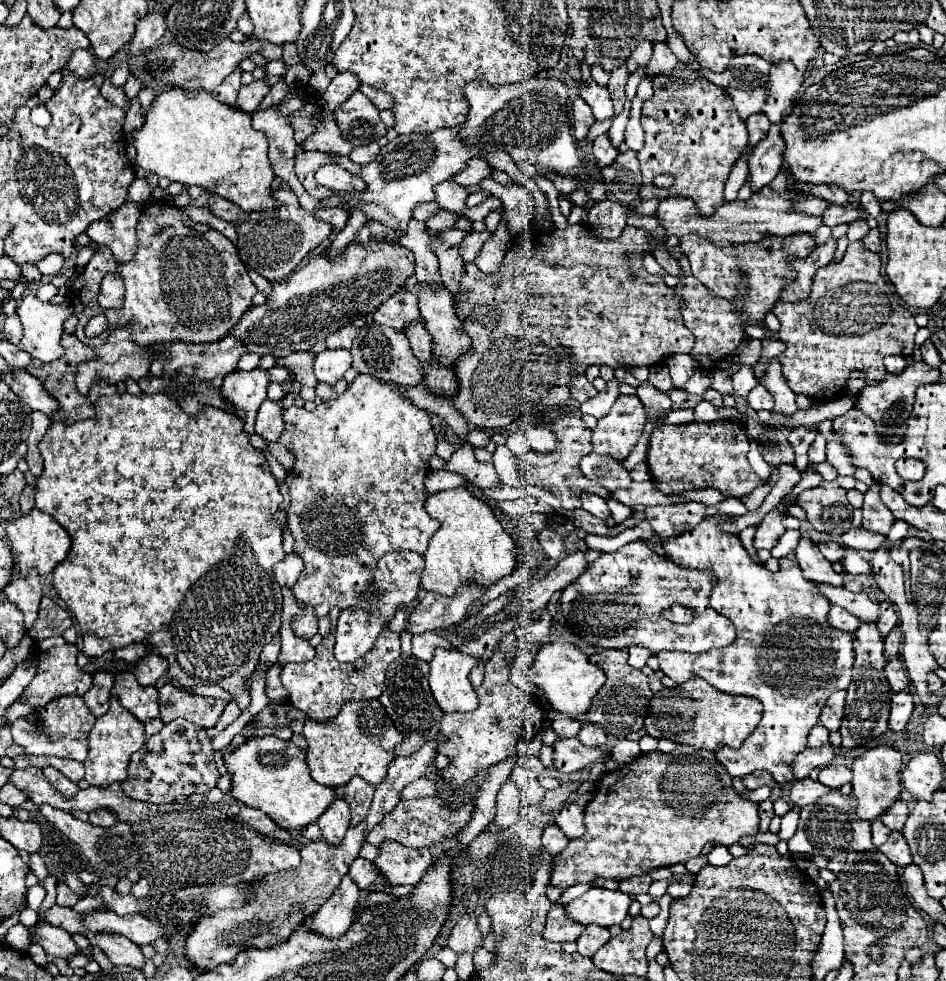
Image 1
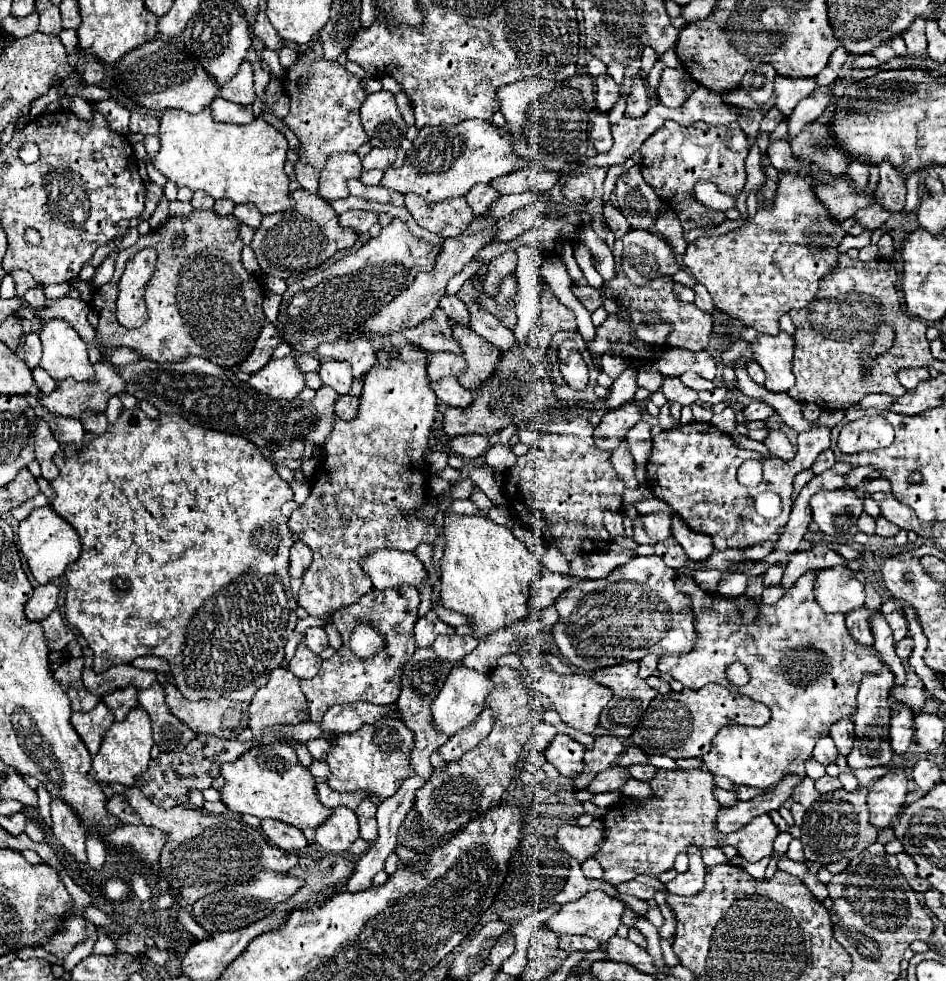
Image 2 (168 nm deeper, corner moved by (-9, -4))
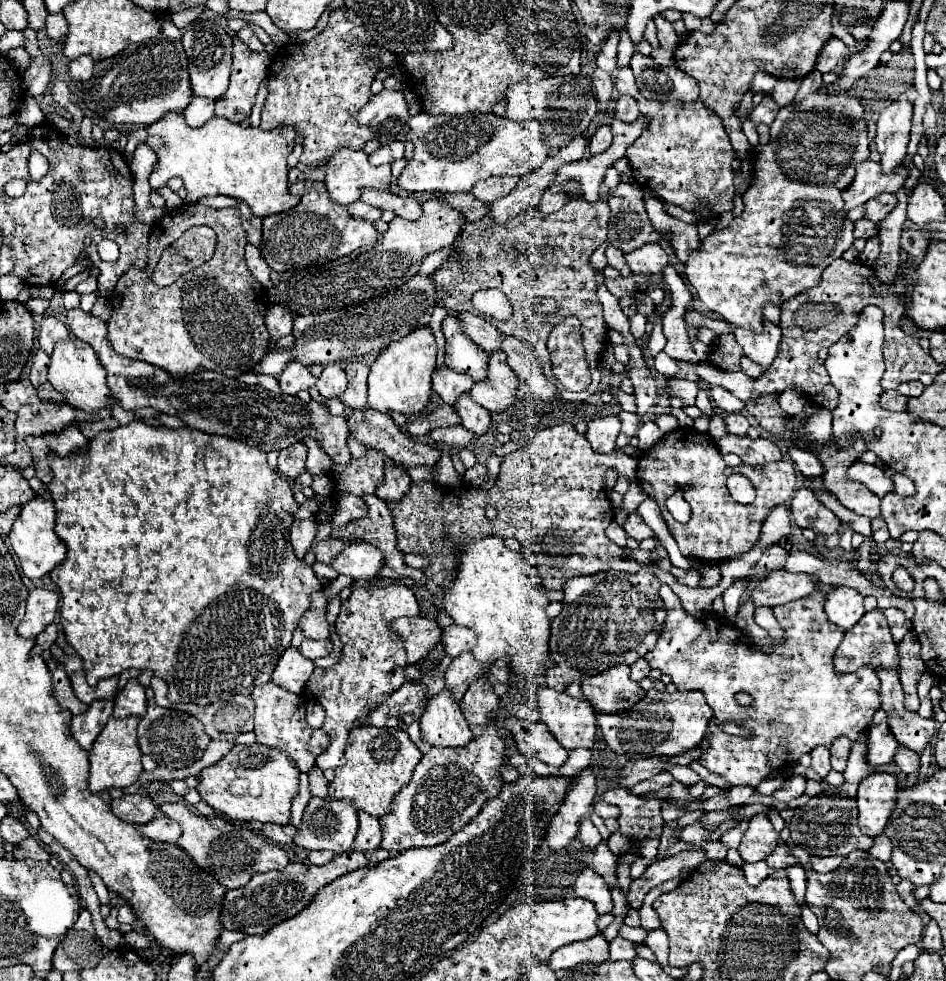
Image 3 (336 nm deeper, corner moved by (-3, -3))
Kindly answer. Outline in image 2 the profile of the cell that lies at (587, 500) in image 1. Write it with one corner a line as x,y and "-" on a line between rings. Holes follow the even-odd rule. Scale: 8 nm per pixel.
605,513
605,527
607,527
607,531
609,531
609,535
611,535
613,539
625,535
621,513

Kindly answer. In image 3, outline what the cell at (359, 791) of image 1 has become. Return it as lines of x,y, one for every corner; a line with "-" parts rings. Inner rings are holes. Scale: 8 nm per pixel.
359,812
359,832
355,838
355,850
367,852
379,848
381,842
381,830
377,818
373,818
367,812

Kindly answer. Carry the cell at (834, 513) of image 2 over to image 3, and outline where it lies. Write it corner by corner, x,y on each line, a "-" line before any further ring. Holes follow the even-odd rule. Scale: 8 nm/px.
809,488
795,492
791,500
793,522
801,528
813,528
817,534
835,534
843,522

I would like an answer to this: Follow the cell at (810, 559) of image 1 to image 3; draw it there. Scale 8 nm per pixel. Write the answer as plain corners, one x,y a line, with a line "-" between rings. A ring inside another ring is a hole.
833,586
825,600
827,618
843,630
853,628
853,624
865,614
863,596
847,586

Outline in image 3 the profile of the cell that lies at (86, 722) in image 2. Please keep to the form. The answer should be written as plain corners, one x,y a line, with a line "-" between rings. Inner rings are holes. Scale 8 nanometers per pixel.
95,700
87,712
73,716
71,734
81,748
91,750
95,738
111,718
111,712
113,712
113,700

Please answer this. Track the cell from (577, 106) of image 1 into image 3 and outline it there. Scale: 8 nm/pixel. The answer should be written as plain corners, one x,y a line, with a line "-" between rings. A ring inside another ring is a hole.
603,124
589,138
589,152
591,154
601,154
601,150
609,148
609,144
611,144
611,128
607,124

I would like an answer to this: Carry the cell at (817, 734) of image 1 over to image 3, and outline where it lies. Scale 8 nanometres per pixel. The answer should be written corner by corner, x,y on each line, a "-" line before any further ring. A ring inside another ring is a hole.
817,746
811,750
811,768
821,776
825,778
831,770
831,764
829,764
829,748
827,746

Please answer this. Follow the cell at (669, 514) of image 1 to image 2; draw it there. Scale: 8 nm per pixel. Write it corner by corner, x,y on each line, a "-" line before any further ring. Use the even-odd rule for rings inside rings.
657,511
651,515
643,515
643,529
649,537
653,537
655,541
663,541
667,537
671,537
671,517
667,515
667,511

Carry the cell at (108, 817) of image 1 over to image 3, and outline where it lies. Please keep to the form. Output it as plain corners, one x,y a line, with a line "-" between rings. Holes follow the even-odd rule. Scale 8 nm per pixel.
123,794
117,800
111,800
111,810
117,818
131,822
135,826
147,824
157,814
157,804
149,796
139,794

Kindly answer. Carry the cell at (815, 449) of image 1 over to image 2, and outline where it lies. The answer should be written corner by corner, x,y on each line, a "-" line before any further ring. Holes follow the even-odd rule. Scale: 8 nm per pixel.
825,449
823,453
819,453
819,457
815,459
815,463
813,463
813,473
815,475
819,475
819,473
823,473
823,471
827,471
827,469
831,469
835,465
835,455
833,455
833,451
831,449

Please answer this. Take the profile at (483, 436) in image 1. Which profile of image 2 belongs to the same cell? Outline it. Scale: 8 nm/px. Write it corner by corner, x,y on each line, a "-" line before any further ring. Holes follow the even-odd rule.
461,435
449,441
451,451
461,457
479,457
489,447
489,439
485,435

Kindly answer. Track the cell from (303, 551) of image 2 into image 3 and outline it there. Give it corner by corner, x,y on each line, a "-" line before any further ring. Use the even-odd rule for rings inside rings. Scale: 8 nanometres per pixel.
295,520
293,522
293,526
291,526
291,544
293,544
293,550
295,550
299,560
303,560
303,556
311,548
315,532
317,532
317,522
315,520

